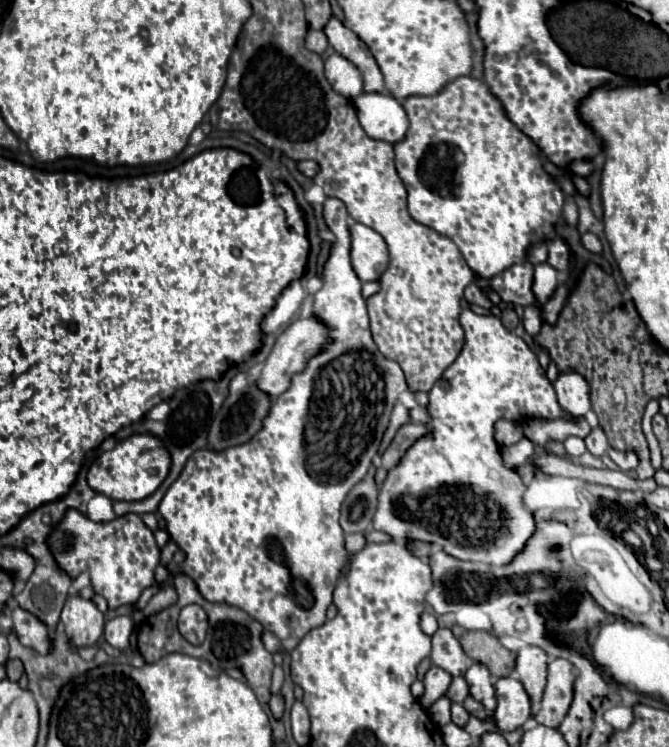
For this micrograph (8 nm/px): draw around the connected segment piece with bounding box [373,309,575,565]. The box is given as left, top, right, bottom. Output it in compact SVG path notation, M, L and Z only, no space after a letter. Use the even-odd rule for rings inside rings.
M463 309L461 325L465 329L465 345L457 361L441 375L429 393L427 413L431 415L431 439L419 439L403 457L403 461L389 471L381 485L379 507L373 517L373 529L389 533L397 543L411 539L437 543L449 555L465 561L485 561L507 565L523 547L525 539L533 533L535 521L529 511L521 509L523 483L521 477L507 469L501 461L499 445L493 439L493 423L497 419L511 419L525 423L527 419L575 419L565 413L555 399L551 381L545 377L537 355L515 333L501 325L493 315L477 315Z

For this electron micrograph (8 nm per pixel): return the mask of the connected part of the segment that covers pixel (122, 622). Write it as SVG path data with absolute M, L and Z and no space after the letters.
M127 615L113 617L105 623L105 641L115 647L115 649L127 649L129 647L129 637L133 631L133 619Z

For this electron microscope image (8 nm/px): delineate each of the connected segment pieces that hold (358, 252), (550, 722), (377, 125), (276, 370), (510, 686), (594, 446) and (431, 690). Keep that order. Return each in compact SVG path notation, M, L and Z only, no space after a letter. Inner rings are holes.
M367 225L351 227L351 265L361 281L377 281L389 265L389 251L383 237Z
M553 659L547 665L547 687L543 693L543 711L535 713L535 721L557 729L565 719L573 701L573 665L567 659Z
M363 93L355 101L359 123L371 139L385 143L403 141L409 119L403 105L389 93Z
M309 317L309 319L297 319L289 329L285 329L285 331L279 335L279 339L277 339L277 343L275 343L275 347L273 347L269 359L265 361L265 367L263 367L263 371L261 371L261 377L257 379L257 387L259 387L271 401L273 401L275 397L279 397L285 389L289 389L291 377L293 377L295 373L299 373L299 371L305 367L307 359L309 359L311 355L315 355L315 353L321 349L321 345L323 345L325 341L327 341L327 331L325 331L325 327L323 327L317 319L313 319L313 317Z
M501 677L495 681L495 699L497 699L497 707L493 711L493 721L499 731L515 731L531 717L531 701L523 685L515 677Z
M601 427L591 429L591 433L585 437L585 445L587 445L587 449L589 449L593 455L597 455L597 457L603 455L603 453L607 453L609 443L607 443L605 431L603 431Z
M431 667L427 673L425 673L425 695L419 699L423 707L431 707L439 697L445 695L449 683L451 683L451 675L445 673L441 667Z

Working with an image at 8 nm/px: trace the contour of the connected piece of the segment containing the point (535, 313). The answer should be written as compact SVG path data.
M529 305L525 307L525 317L523 317L523 325L525 325L525 331L529 335L537 335L539 329L541 329L541 307L539 305Z

